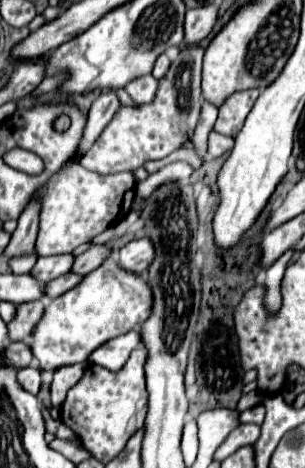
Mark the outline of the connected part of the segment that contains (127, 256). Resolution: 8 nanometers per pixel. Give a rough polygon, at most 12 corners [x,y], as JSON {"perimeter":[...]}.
{"perimeter":[[134,239],[120,249],[120,265],[146,275],[154,261],[154,243]]}

